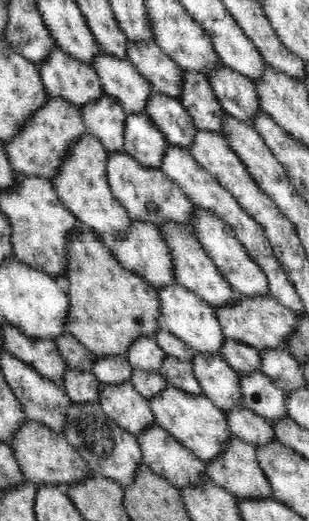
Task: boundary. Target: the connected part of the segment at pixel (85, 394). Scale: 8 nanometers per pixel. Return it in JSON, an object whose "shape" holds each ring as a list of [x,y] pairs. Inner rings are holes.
{"shape":[[[67,368],[62,383],[64,392],[72,399],[73,403],[98,403],[101,382],[93,373]]]}

